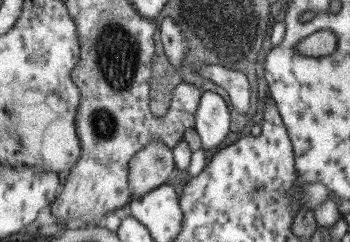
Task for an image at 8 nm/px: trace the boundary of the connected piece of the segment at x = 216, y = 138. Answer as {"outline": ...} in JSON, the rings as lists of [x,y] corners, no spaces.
{"outline":[[[205,91],[200,97],[194,116],[194,129],[198,132],[204,149],[219,146],[231,132],[229,111],[225,100],[215,92]]]}

